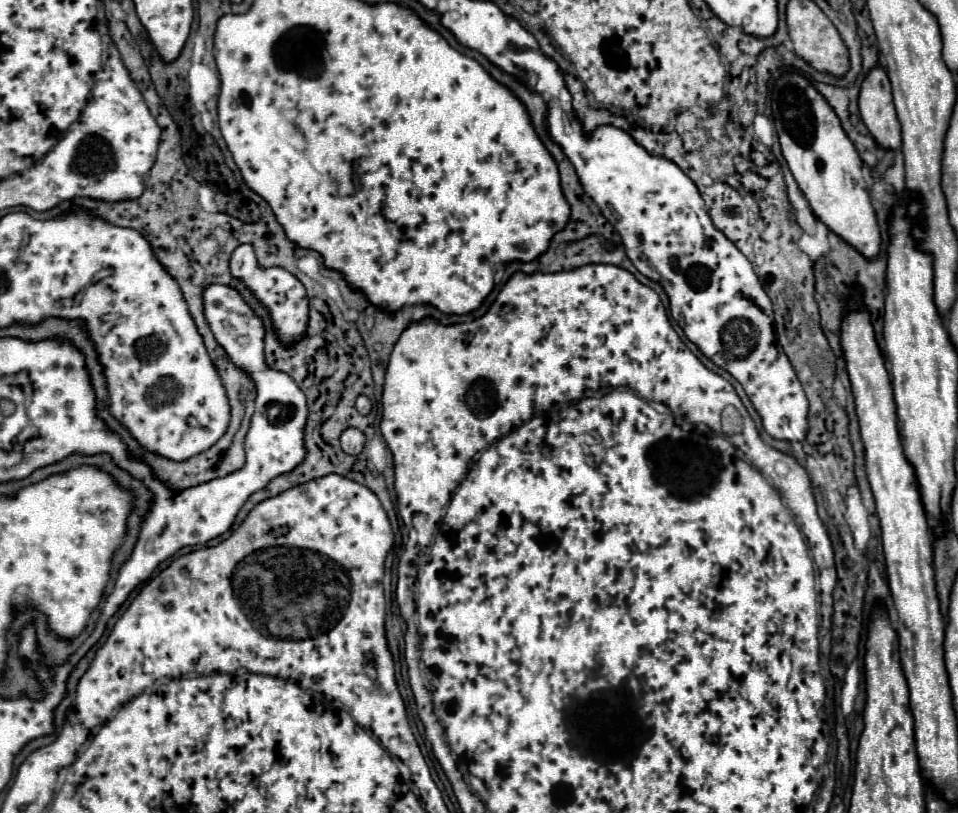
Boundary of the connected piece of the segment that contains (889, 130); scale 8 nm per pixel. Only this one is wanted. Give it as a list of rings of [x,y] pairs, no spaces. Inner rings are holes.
[[[875,65],[861,83],[859,111],[863,123],[881,147],[901,147],[901,125],[895,115],[891,83],[887,79],[887,71],[881,65]]]

